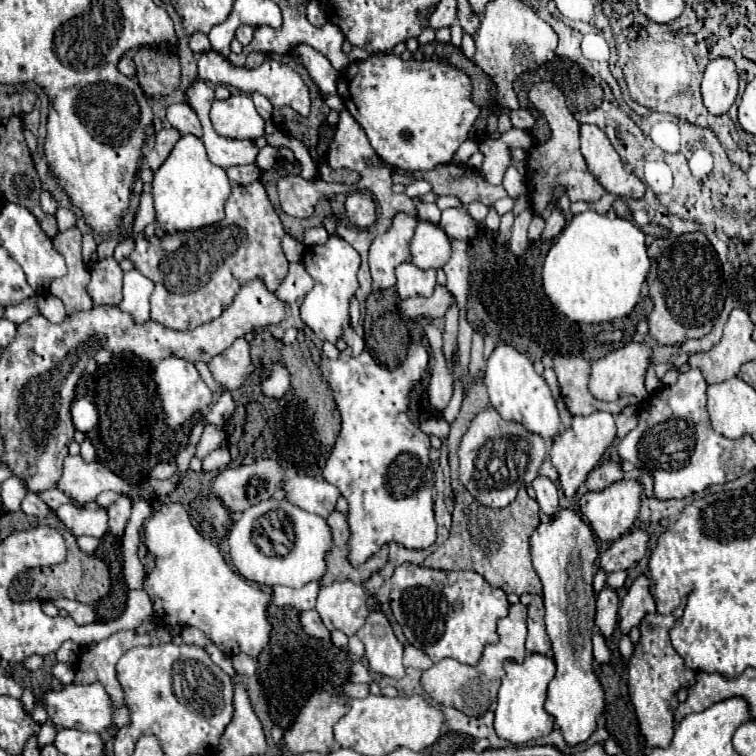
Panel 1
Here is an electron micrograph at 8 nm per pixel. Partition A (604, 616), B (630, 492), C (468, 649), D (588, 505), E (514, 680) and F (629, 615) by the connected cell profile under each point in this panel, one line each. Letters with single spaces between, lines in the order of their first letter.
A
B D
C
E
F

